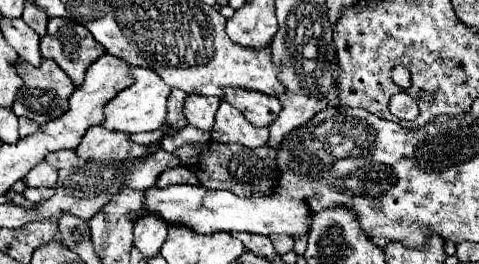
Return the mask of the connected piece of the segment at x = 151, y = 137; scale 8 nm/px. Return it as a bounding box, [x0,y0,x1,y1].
[129,130,163,146]

